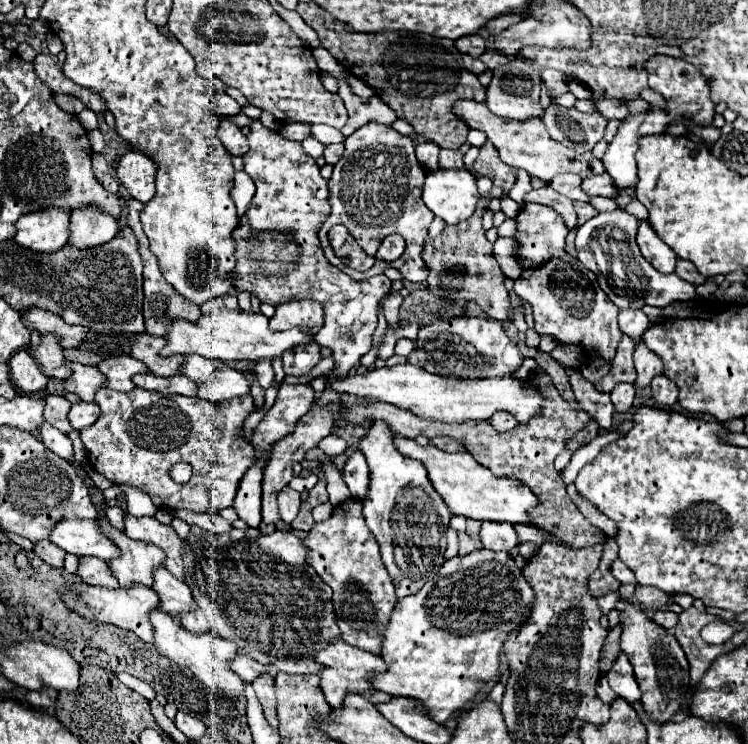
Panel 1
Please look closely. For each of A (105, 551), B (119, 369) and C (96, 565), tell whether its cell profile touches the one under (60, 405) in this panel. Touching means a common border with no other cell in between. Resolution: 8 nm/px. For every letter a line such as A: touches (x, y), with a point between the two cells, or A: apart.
A: apart
B: apart
C: apart

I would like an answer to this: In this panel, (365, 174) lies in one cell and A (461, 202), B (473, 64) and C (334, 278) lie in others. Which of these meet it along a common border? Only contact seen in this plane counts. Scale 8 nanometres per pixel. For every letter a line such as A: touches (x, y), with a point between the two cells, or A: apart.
A: touches (422, 198)
B: apart
C: touches (324, 252)

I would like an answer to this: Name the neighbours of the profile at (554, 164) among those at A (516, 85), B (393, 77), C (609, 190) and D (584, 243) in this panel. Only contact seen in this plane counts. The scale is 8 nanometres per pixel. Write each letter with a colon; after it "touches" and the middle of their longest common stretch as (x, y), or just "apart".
A: touches (508, 116)
B: touches (456, 114)
C: touches (594, 175)
D: apart

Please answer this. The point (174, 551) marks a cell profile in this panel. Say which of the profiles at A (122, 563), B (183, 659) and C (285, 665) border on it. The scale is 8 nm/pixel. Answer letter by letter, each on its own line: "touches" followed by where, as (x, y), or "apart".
A: touches (150, 543)
B: apart
C: touches (183, 560)

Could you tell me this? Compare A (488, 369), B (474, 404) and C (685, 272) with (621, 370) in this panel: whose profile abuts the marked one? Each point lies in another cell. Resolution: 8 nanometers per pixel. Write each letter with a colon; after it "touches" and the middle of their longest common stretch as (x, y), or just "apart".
A: apart
B: apart
C: apart

